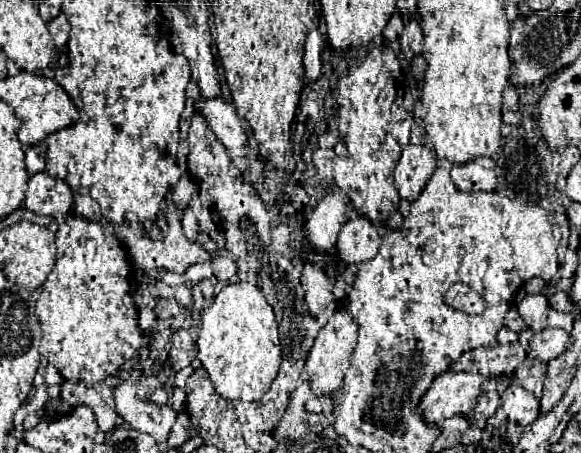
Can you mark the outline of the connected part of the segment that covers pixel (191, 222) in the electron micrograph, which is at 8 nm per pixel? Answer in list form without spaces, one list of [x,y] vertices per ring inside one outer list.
[[[187,207],[187,209],[183,209],[183,213],[181,213],[181,229],[183,229],[183,235],[187,237],[187,239],[195,239],[197,237],[197,231],[199,231],[199,219],[193,215],[193,211]]]

